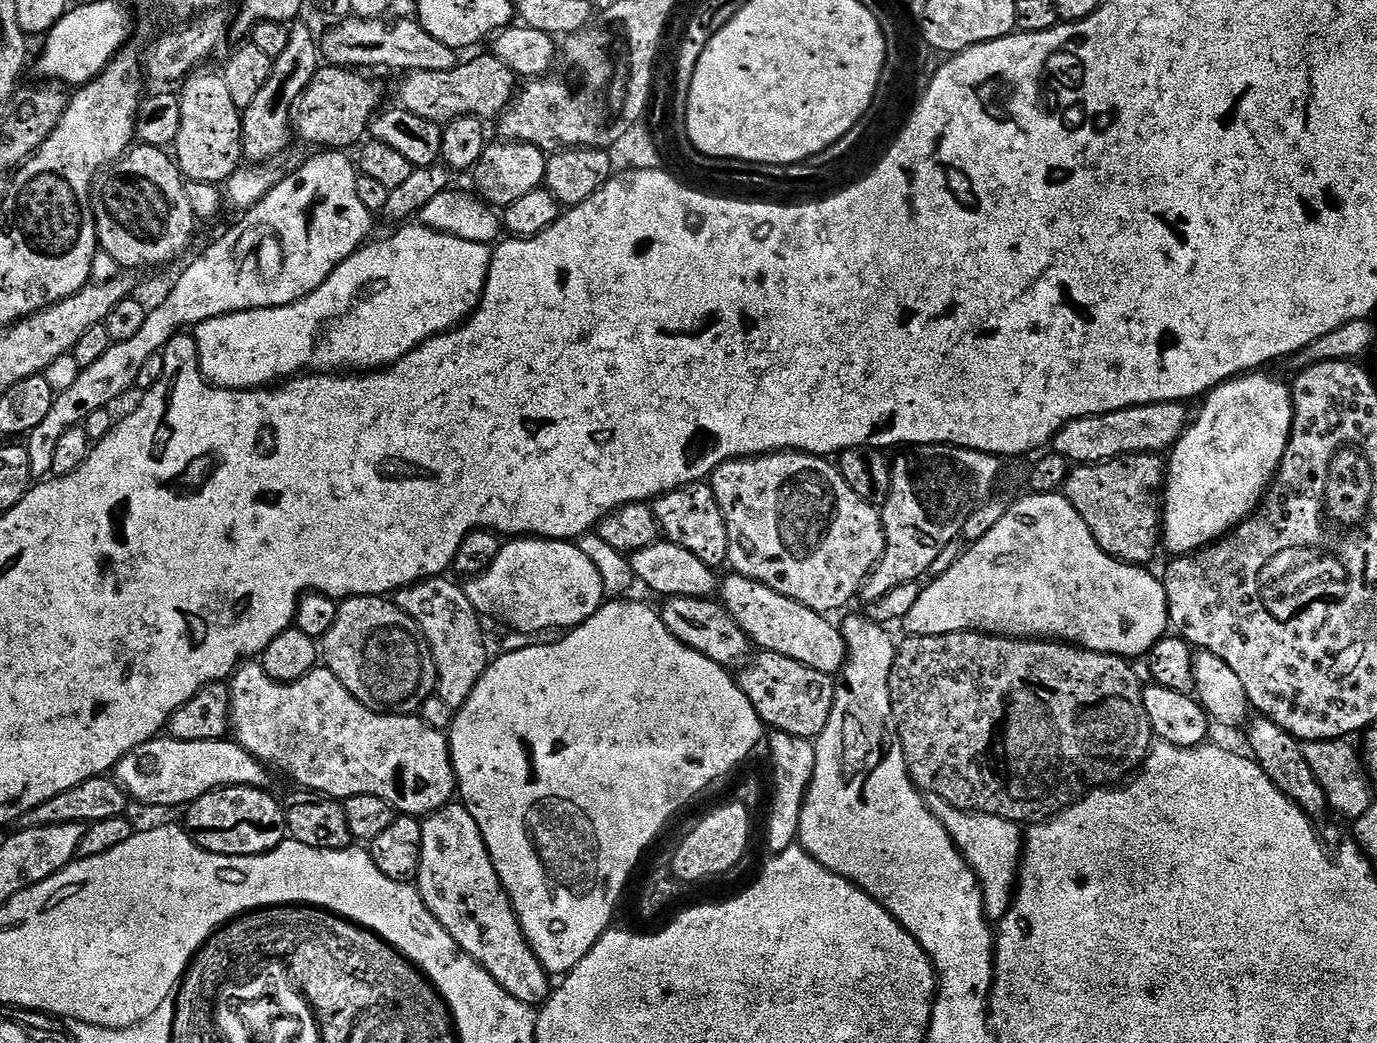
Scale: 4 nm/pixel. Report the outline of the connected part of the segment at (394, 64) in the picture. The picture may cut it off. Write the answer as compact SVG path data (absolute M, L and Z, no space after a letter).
M344 18L337 28L329 30L322 36L322 56L329 65L353 70L372 70L368 68L393 68L399 74L416 71L448 71L458 63L457 49L446 46L446 42L438 42L420 24L419 19L362 20Z

